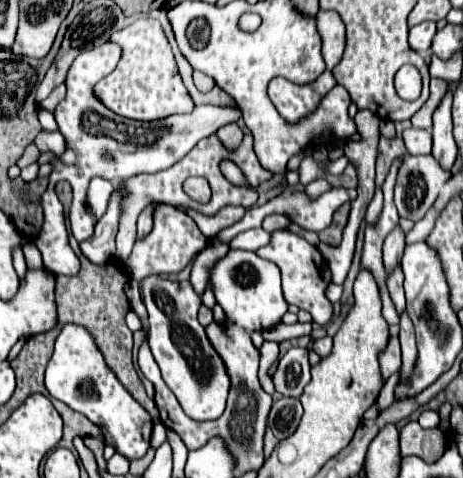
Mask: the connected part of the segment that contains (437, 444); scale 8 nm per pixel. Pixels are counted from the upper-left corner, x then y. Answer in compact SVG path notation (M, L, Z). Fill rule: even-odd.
M417 421L401 429L401 455L417 455L425 461L437 461L447 447L441 429L423 429Z

